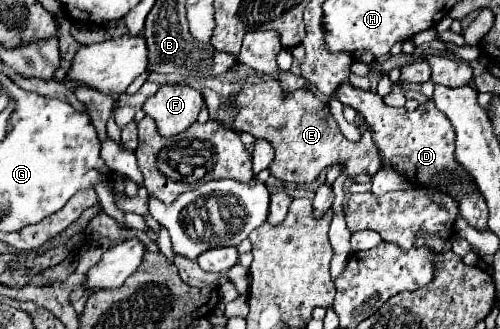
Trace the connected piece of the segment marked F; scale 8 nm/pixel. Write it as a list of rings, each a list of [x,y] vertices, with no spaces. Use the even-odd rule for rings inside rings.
[[[161,84],[143,106],[145,114],[155,118],[157,130],[163,136],[187,130],[197,120],[201,108],[203,96],[187,84]]]

